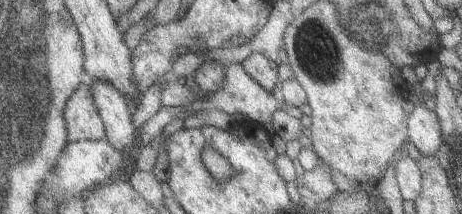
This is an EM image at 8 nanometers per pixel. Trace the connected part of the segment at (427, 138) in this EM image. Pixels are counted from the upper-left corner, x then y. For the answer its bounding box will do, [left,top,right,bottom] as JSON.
[408,104,444,156]

